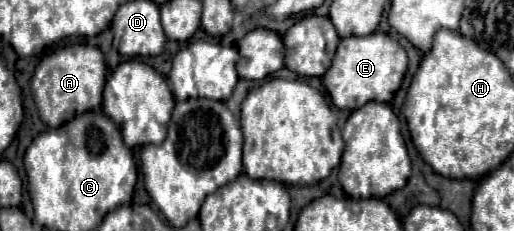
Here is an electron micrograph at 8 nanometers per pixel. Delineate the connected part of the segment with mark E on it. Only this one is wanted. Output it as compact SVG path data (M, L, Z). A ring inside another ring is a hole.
M373 32L369 36L349 36L339 42L335 58L323 76L323 84L337 108L357 110L371 100L391 102L393 94L401 86L405 70L407 52L391 36L383 32Z

